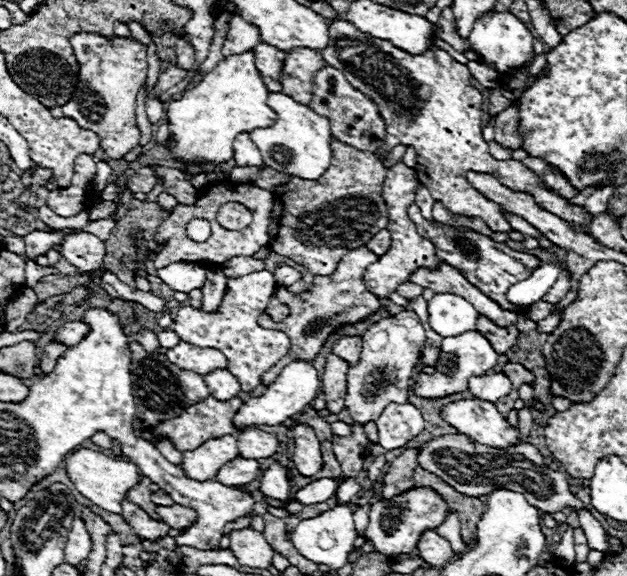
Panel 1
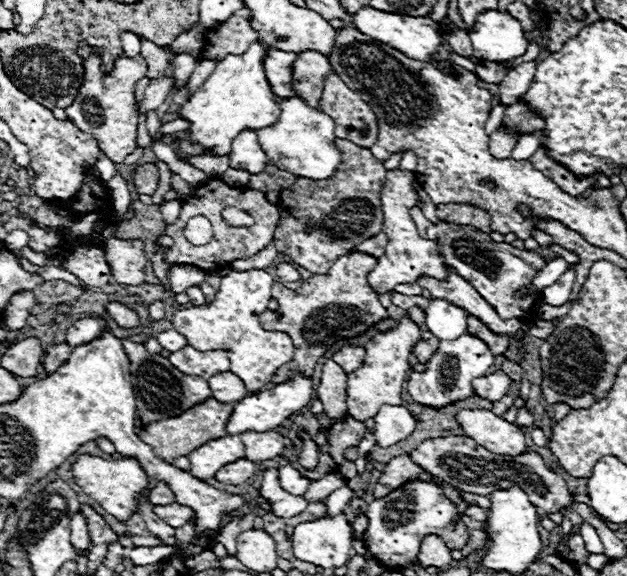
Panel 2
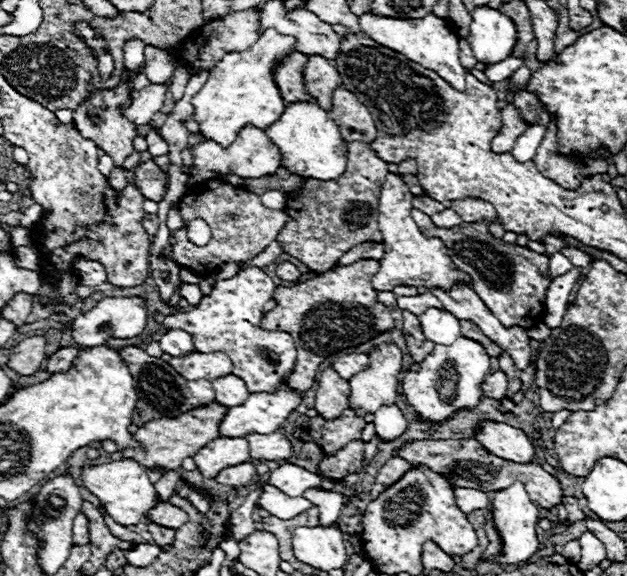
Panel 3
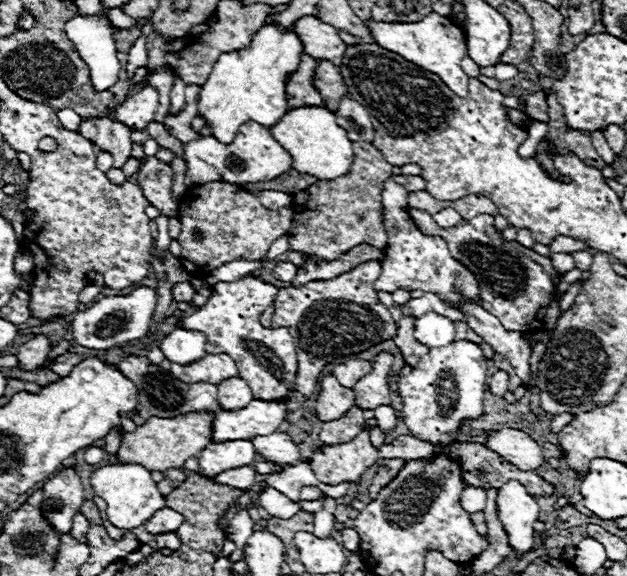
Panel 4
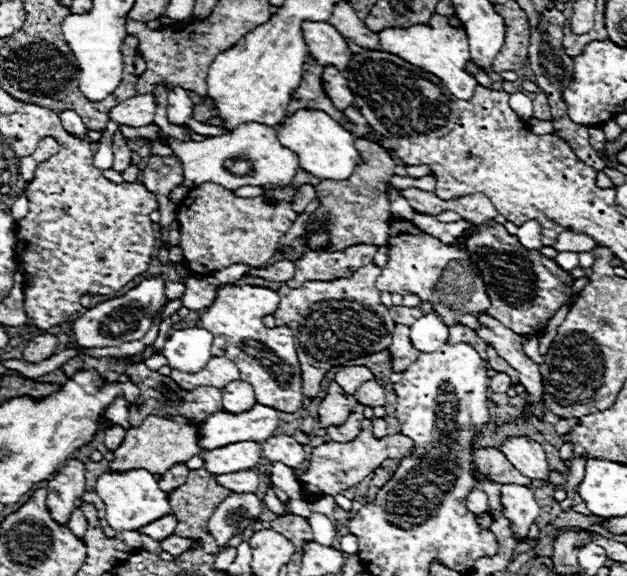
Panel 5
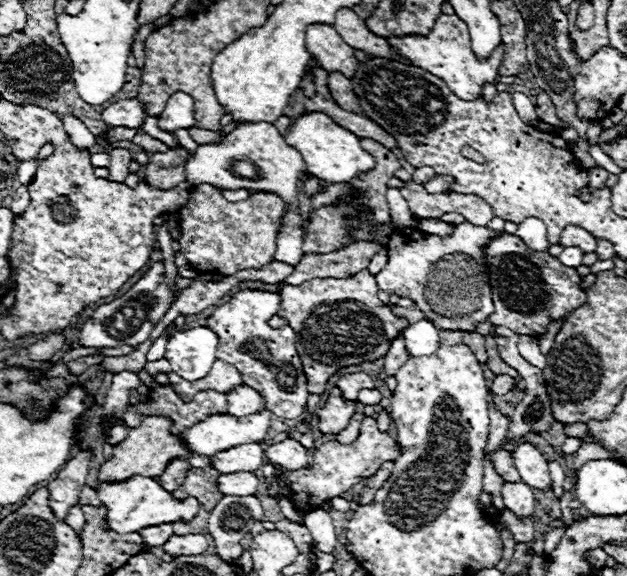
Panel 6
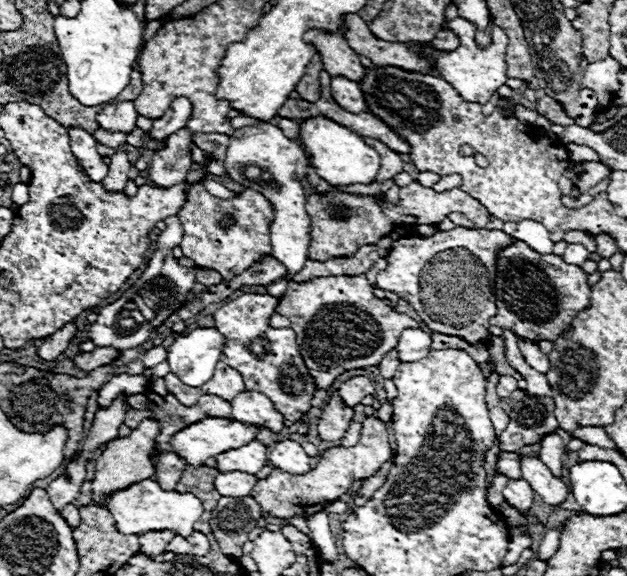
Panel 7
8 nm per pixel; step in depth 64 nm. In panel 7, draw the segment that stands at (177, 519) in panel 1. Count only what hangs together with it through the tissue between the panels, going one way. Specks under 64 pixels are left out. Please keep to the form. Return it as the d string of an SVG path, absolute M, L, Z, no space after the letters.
M160 530L160 532L146 532L140 534L140 552L148 554L148 556L158 556L162 552L166 552L168 542L174 538L172 530Z

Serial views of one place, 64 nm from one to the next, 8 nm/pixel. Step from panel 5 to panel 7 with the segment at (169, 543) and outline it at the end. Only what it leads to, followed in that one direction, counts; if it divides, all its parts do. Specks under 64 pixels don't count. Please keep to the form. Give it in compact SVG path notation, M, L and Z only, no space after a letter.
M194 532L188 538L174 536L172 542L168 544L168 552L174 552L174 554L208 554L208 550L210 550L208 538L200 532Z

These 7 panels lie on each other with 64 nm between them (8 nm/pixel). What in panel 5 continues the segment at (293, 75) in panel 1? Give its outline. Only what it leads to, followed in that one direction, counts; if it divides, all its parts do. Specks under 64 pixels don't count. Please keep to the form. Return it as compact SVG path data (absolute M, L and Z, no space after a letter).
M324 66L324 72L322 72L322 88L324 88L326 96L332 100L334 108L342 110L344 106L354 104L354 94L348 88L346 78L334 66Z

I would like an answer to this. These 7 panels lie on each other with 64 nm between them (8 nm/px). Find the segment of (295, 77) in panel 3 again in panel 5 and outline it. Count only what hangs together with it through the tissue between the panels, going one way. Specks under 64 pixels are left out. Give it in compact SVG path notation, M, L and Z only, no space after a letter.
M306 58L302 80L292 96L292 102L288 104L288 114L296 112L300 108L316 108L316 110L320 108L342 124L344 116L340 110L336 110L332 106L332 102L328 102L326 92L322 90L322 84L320 84L320 74L322 74L322 66L314 58Z

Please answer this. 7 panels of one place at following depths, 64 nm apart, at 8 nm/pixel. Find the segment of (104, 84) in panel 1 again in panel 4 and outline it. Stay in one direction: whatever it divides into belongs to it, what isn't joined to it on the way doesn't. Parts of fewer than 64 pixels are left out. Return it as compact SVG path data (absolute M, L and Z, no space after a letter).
M112 116L102 118L82 118L80 120L80 134L94 142L98 148L106 150L114 158L114 168L122 168L124 162L130 158L132 150L132 128L128 128L124 122L118 122Z

